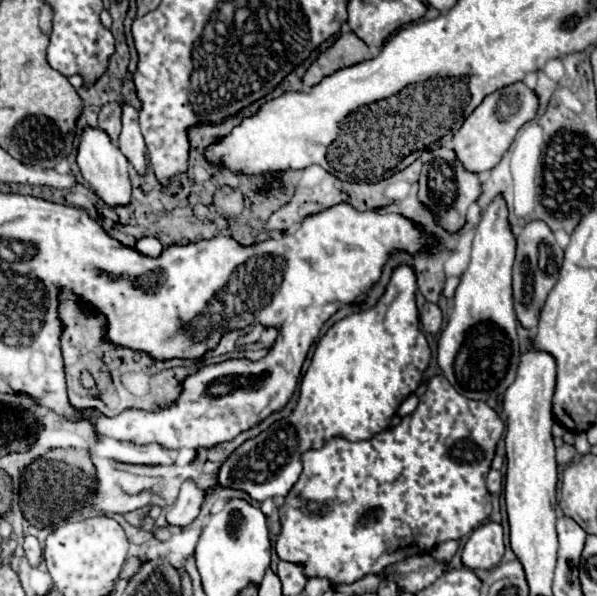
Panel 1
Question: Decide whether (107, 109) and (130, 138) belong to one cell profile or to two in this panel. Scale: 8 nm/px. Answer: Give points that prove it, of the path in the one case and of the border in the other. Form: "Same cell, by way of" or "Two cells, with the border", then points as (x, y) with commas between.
Two cells, with the border (117, 145), (122, 127), (122, 109), (119, 101)

